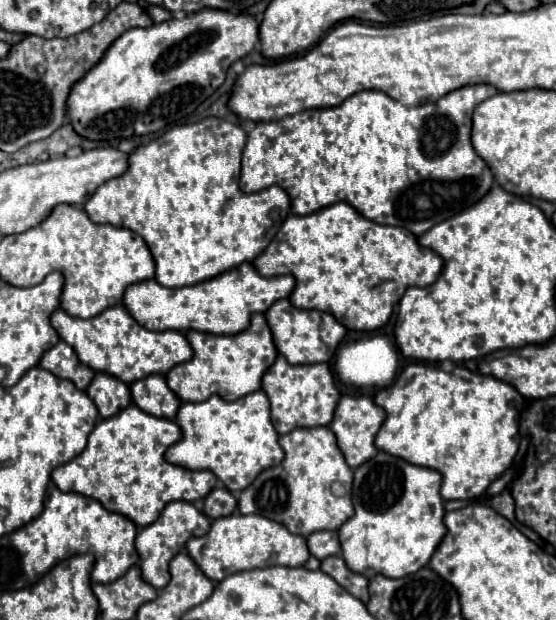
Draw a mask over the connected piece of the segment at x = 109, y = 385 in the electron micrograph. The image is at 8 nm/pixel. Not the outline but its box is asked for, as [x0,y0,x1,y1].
[86,373,132,417]

